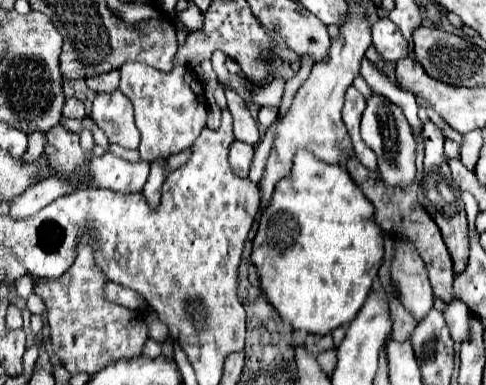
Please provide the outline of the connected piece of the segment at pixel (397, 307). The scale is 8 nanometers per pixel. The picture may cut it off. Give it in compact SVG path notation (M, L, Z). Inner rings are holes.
M391 299L391 315L395 321L391 339L393 341L407 341L417 325L417 319L409 311L405 311L397 299Z

